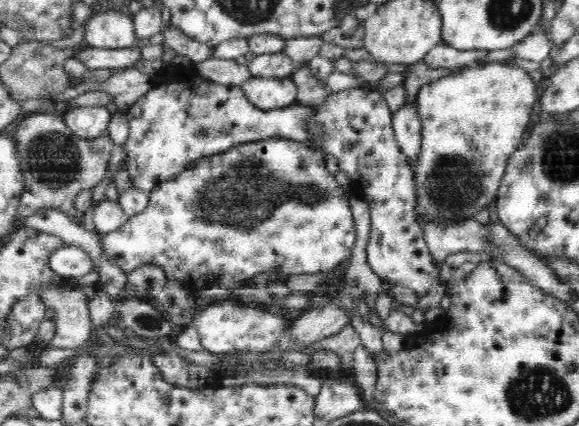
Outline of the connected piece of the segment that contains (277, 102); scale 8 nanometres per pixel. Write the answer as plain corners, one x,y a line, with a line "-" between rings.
251,76
240,87
248,102
264,111
291,106
297,98
297,88
291,77
266,79

